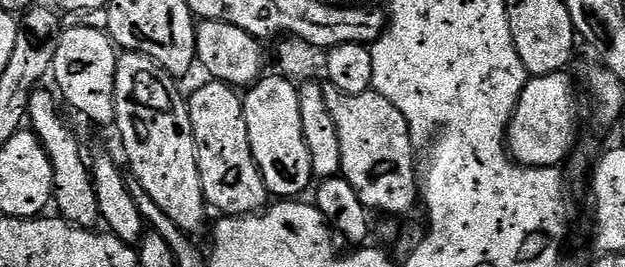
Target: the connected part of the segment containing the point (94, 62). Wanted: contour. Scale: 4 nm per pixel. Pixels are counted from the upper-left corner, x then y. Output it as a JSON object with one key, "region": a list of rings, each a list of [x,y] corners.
{"region":[[[72,28],[62,31],[62,39],[56,48],[56,60],[52,71],[52,82],[62,89],[61,97],[66,97],[65,105],[87,114],[98,126],[106,126],[115,121],[114,77],[120,54],[110,35],[96,28]]]}

